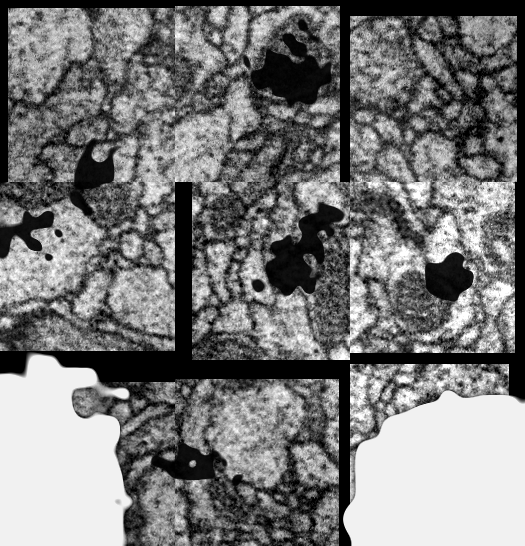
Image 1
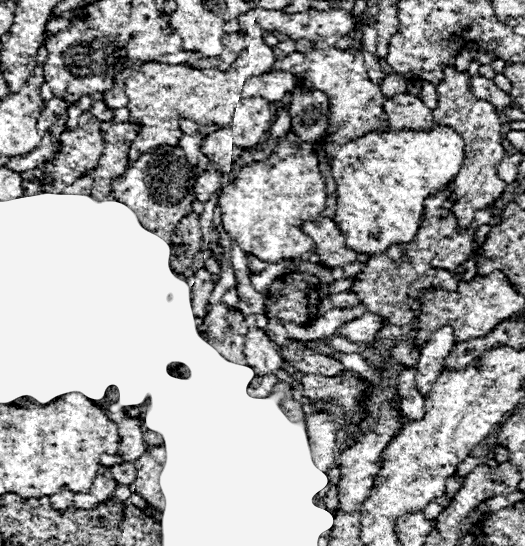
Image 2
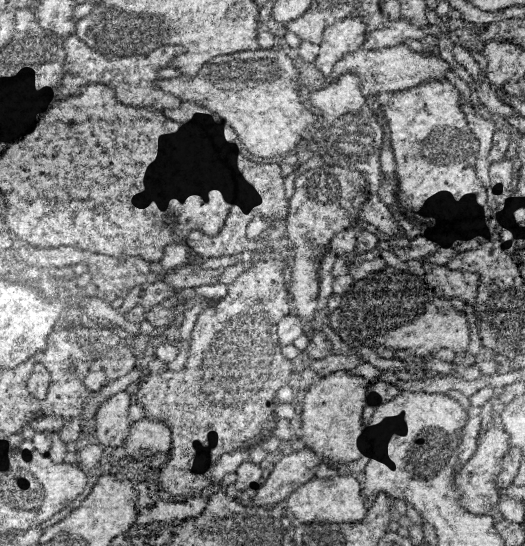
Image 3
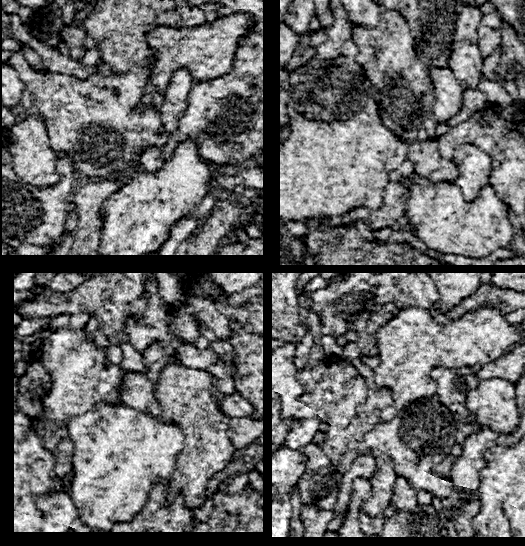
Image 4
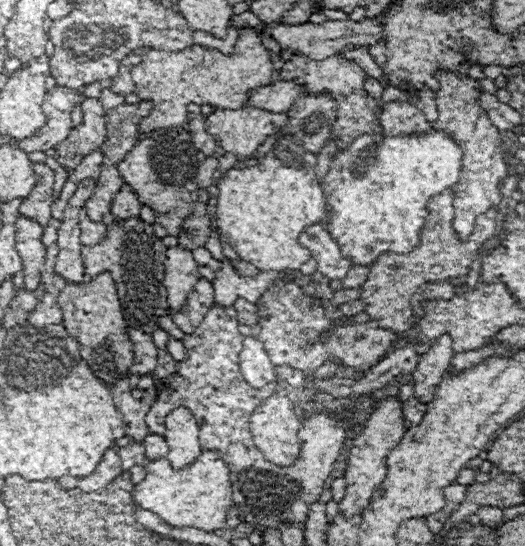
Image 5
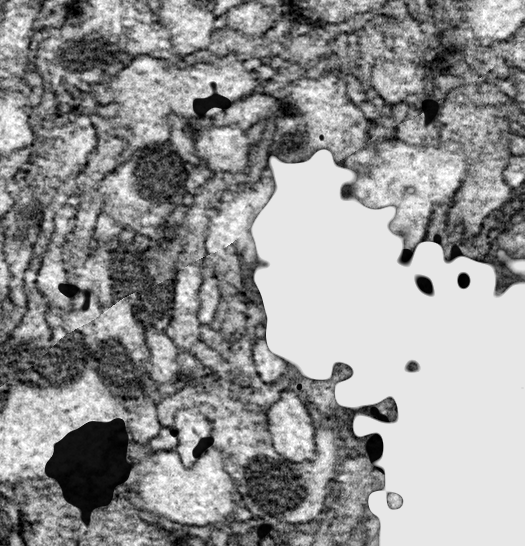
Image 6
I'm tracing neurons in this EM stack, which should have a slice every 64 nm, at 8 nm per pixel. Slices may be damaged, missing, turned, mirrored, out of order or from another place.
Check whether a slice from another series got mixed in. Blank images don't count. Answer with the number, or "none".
3

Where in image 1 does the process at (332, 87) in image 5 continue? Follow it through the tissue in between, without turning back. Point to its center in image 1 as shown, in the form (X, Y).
(174, 510)

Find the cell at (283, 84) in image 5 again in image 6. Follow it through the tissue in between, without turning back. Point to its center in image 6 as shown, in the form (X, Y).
(248, 112)

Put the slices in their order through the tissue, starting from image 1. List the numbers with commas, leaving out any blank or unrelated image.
1, 4, 6, 2, 5

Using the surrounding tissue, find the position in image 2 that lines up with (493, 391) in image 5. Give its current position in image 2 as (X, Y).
(497, 377)

